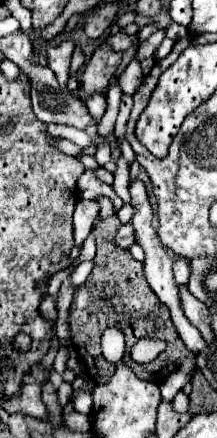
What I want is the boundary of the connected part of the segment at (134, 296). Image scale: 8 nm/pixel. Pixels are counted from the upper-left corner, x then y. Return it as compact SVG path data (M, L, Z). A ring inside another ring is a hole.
M112 215L106 221L100 221L94 227L96 233L96 265L90 273L90 277L86 279L86 283L82 283L76 293L74 293L74 303L70 307L70 331L72 331L72 343L74 349L78 353L78 357L82 359L84 367L88 367L88 375L92 381L96 383L104 383L106 377L110 377L114 373L114 363L108 363L102 357L100 351L100 335L106 327L118 325L124 335L126 335L126 355L124 355L124 363L128 367L132 367L132 371L146 381L158 381L162 379L162 371L164 367L178 367L186 357L190 357L190 349L182 343L182 339L176 333L176 327L170 319L168 309L164 309L164 305L158 301L158 297L152 293L152 289L148 287L146 279L144 279L144 265L140 261L136 261L128 249L118 247L116 243L112 243L114 235L121 222L117 215ZM140 337L162 337L168 341L168 347L164 353L160 353L158 359L154 359L152 363L140 365L134 363L130 357L130 347L140 339Z

